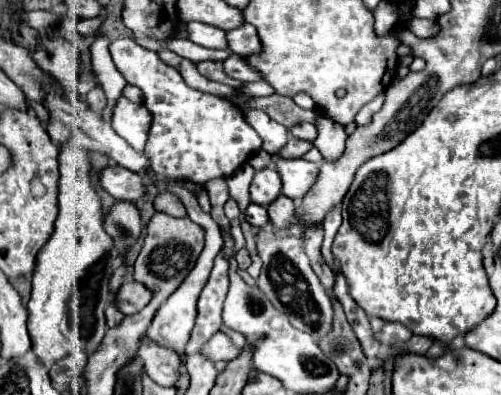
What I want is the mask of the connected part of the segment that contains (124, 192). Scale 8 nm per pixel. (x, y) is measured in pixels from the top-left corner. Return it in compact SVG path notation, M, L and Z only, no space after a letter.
M108 166L106 170L102 170L100 186L116 200L138 202L146 194L142 178L122 166Z

